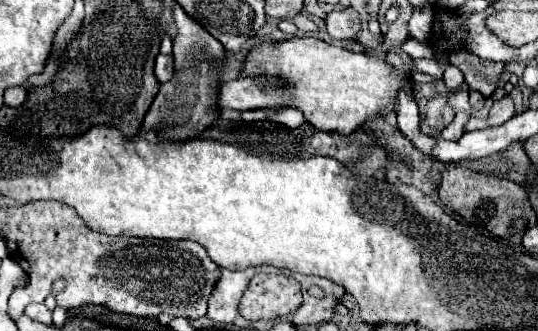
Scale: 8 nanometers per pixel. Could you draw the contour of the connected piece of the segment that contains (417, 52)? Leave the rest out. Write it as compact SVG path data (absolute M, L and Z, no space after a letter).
M407 40L407 42L403 44L403 52L407 52L413 60L433 56L433 48L431 48L429 44L421 44L421 42L417 42L417 40Z

